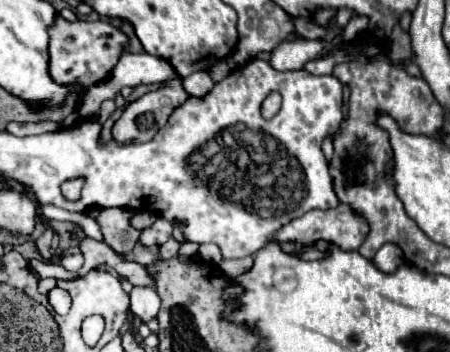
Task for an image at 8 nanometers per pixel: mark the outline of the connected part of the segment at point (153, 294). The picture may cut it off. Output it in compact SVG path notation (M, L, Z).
M133 286L131 290L131 312L141 318L143 322L149 322L157 316L161 306L159 294L155 286Z

